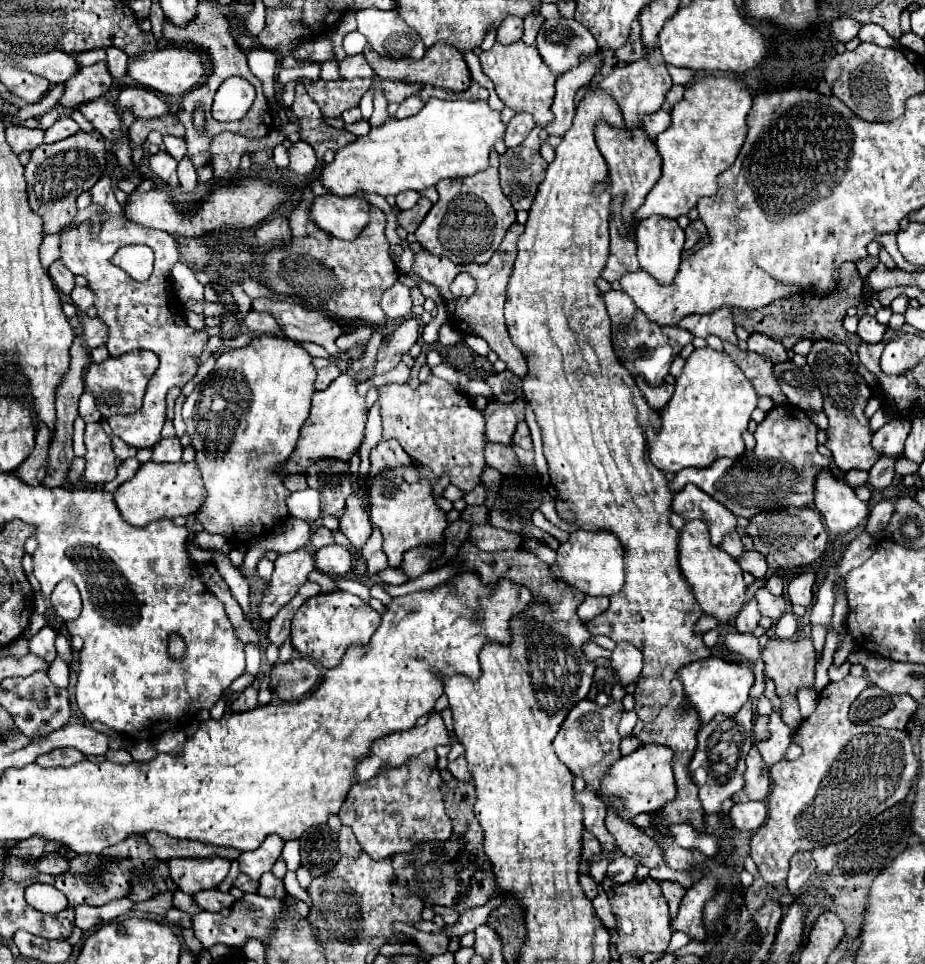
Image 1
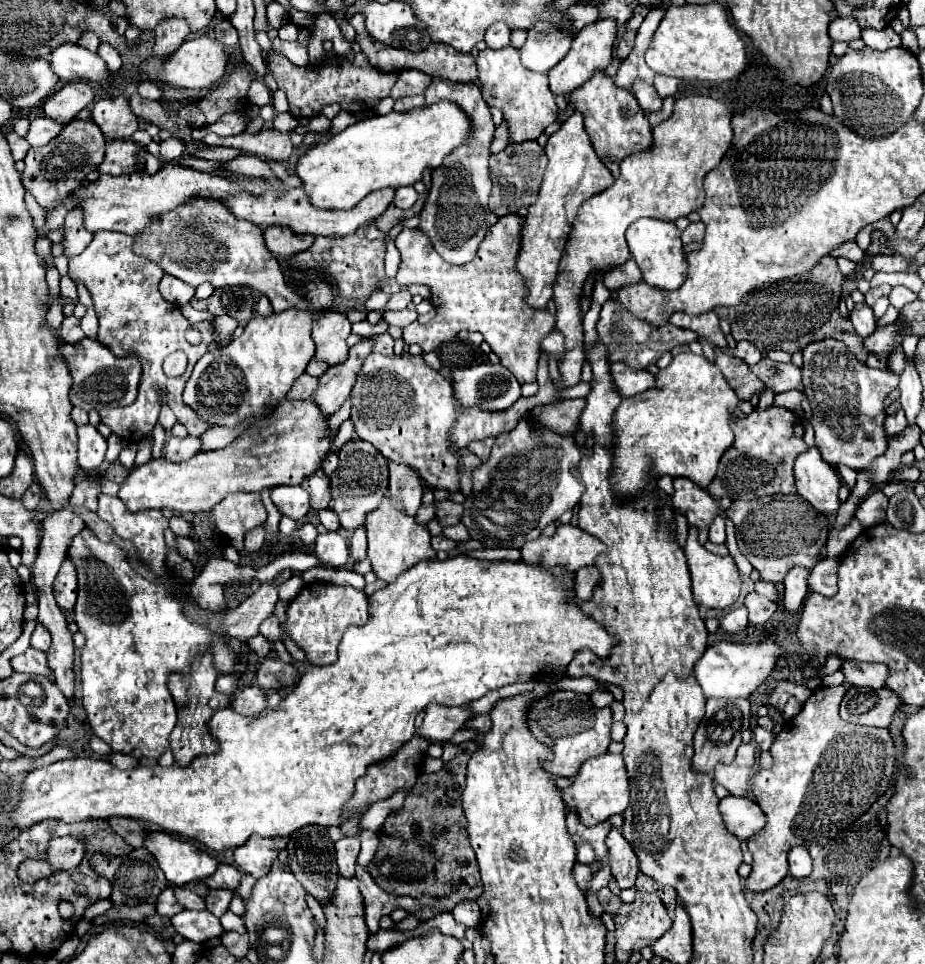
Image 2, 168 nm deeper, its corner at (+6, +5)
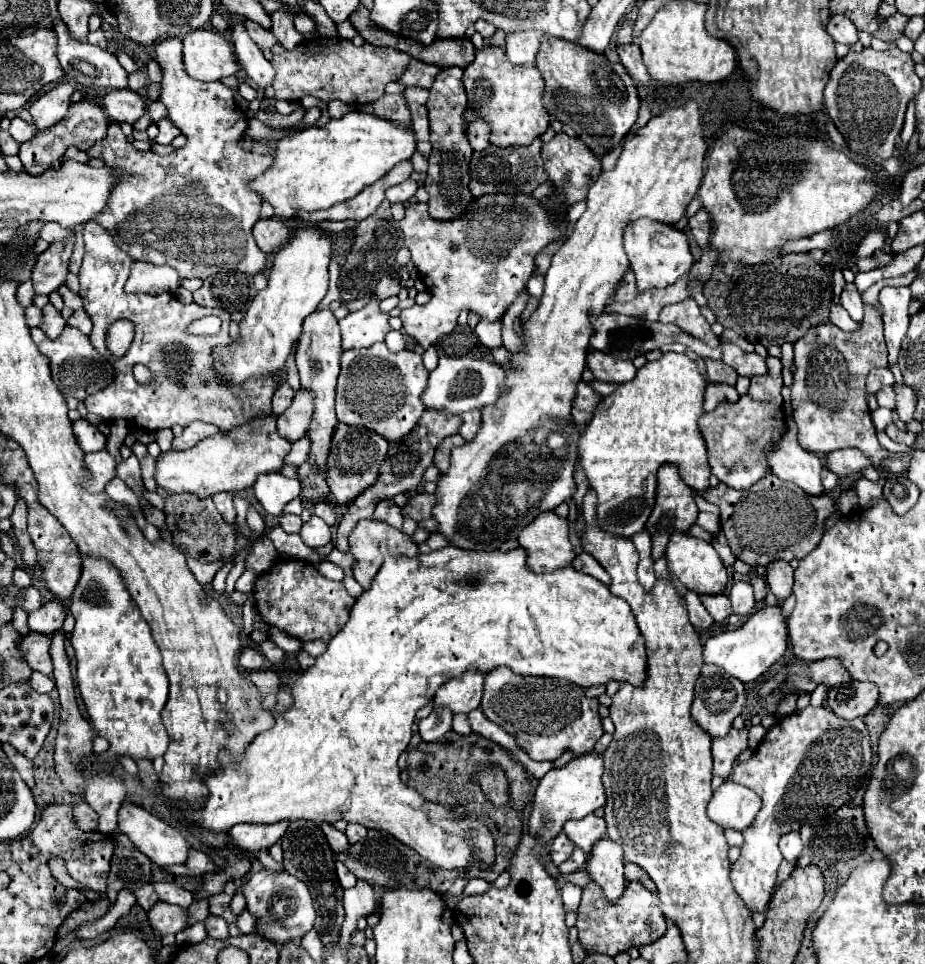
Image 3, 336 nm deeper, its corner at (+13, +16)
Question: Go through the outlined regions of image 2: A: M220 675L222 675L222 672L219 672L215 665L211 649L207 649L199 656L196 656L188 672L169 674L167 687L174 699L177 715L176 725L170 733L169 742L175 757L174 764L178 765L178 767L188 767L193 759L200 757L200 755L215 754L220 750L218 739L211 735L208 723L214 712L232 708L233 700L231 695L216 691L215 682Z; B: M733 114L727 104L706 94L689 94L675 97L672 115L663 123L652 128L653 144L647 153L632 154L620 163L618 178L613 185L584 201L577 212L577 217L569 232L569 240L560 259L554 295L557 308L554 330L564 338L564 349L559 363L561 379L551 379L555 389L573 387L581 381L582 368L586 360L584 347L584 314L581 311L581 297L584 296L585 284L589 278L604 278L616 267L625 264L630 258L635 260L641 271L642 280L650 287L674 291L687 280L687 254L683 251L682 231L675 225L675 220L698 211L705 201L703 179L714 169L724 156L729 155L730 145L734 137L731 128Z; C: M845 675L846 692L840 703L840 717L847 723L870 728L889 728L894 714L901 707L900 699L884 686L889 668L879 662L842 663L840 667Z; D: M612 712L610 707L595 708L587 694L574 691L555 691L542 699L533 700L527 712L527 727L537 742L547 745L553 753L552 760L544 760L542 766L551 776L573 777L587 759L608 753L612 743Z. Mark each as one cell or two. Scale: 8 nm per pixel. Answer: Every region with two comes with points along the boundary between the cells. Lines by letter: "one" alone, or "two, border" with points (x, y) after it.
A: one
B: two, border (673, 222), (649, 217), (638, 218), (633, 222), (624, 233), (630, 257)
C: two, border (847, 686), (866, 686), (871, 689), (884, 686)
D: one

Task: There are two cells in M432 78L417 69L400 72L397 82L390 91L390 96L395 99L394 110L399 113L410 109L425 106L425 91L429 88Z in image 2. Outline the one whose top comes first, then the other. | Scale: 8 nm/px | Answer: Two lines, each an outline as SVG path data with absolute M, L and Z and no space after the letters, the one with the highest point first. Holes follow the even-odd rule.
M409 69L400 72L397 82L390 91L393 99L401 99L406 96L425 94L432 78L417 69Z
M424 94L406 96L401 99L395 100L394 110L399 113L407 112L410 109L425 106L425 96Z

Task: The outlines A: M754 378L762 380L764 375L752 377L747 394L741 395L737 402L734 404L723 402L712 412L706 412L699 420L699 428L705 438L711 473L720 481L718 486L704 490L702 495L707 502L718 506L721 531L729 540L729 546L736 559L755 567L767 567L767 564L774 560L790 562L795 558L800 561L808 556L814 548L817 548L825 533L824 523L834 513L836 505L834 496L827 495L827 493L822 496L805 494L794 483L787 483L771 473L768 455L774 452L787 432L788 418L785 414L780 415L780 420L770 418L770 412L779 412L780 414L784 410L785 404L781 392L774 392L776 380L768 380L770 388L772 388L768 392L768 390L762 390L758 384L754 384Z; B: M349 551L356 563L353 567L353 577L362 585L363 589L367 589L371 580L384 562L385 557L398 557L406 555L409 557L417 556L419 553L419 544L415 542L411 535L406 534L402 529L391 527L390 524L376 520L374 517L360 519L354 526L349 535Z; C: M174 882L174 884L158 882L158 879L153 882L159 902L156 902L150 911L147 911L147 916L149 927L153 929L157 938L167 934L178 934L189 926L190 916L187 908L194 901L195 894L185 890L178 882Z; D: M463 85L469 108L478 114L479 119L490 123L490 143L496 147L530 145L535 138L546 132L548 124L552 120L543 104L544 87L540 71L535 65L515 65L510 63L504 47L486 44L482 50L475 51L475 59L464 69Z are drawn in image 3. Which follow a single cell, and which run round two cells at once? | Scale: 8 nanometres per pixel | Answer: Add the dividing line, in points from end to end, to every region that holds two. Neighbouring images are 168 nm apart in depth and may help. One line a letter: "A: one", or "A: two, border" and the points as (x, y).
A: two, border (770, 473), (767, 472), (745, 489), (736, 489), (725, 483), (720, 483)
B: one
C: two, border (159, 901), (176, 903), (186, 908)
D: one

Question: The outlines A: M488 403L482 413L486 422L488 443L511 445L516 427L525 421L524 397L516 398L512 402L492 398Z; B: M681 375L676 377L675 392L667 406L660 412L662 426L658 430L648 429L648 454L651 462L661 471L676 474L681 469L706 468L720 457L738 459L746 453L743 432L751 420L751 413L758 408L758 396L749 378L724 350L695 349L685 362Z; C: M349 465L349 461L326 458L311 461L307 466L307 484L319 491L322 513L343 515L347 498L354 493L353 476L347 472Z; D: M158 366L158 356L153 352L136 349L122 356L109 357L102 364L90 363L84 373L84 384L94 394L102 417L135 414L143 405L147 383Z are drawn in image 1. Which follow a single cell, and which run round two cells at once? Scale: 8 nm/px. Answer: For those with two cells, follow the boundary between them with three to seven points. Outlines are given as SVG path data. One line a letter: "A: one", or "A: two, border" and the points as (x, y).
A: one
B: one
C: one
D: one

